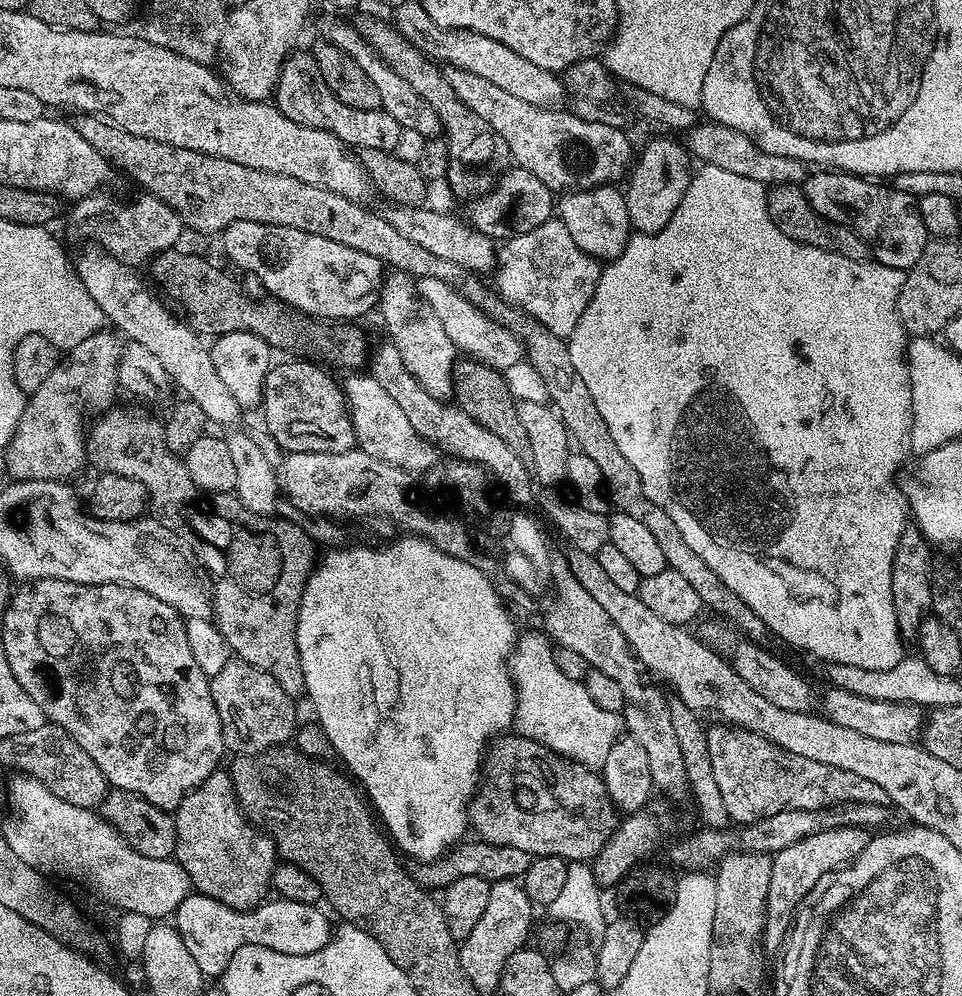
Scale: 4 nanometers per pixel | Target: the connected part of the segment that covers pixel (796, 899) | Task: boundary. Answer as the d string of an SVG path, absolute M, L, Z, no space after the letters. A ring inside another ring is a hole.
M844 826L839 830L825 830L810 838L802 838L802 842L794 842L794 846L788 846L786 850L772 856L770 890L766 894L762 937L765 949L779 949L783 945L798 915L798 909L801 907L799 904L808 895L811 897L825 883L826 878L839 872L841 868L848 867L852 861L856 860L858 854L862 854L862 850L868 845L869 839L867 831Z

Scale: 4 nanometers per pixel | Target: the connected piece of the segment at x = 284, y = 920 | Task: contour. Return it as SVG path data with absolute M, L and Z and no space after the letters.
M191 894L177 906L174 913L174 925L180 932L186 948L190 950L195 961L198 962L201 974L205 978L211 978L211 976L220 978L223 977L230 958L234 958L234 954L243 944L266 946L266 950L278 950L278 954L290 954L291 956L314 954L318 950L322 950L322 946L326 946L328 941L332 939L334 927L332 928L331 922L328 921L329 913L327 911L325 911L326 913L319 912L320 910L314 904L268 898L251 912L239 912L209 896Z

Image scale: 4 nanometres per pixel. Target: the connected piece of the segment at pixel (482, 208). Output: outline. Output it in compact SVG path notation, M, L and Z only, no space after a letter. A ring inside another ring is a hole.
M512 166L496 181L486 195L475 197L470 207L472 207L472 216L470 215L472 227L486 234L494 242L503 242L510 236L526 234L542 226L547 220L553 219L554 193L546 186L546 182L534 178L530 170Z

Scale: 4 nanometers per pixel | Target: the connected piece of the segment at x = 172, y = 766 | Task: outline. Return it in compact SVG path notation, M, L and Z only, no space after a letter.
M42 578L17 588L20 589L17 592L15 589L11 593L8 609L2 613L4 620L2 645L15 678L41 707L45 721L66 730L66 734L70 734L70 738L74 738L74 742L78 742L78 746L82 746L82 750L86 750L86 754L94 758L98 770L102 770L102 774L113 789L138 794L146 798L146 802L154 802L154 806L159 808L169 810L177 808L188 792L206 782L206 778L210 778L210 774L221 767L220 759L226 756L218 710L210 694L210 678L202 674L198 662L194 662L194 654L186 638L185 617L176 612L174 606L162 602L162 598L154 598L154 594L146 594L146 590L130 588L126 584L79 584L58 578Z

